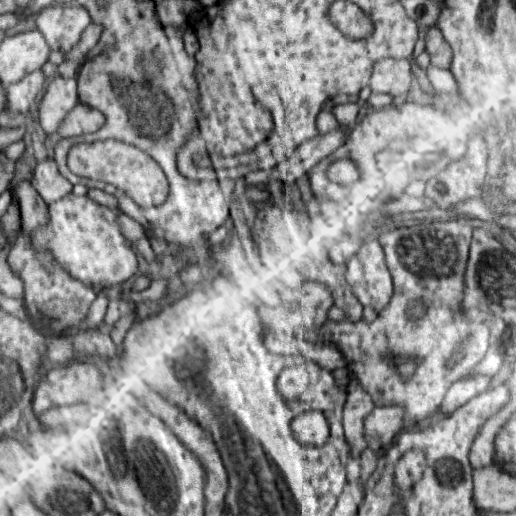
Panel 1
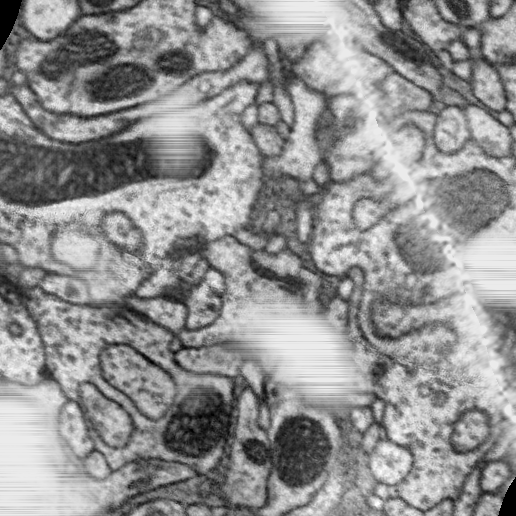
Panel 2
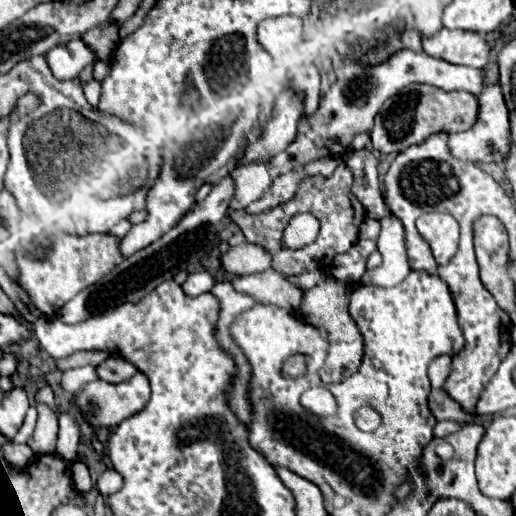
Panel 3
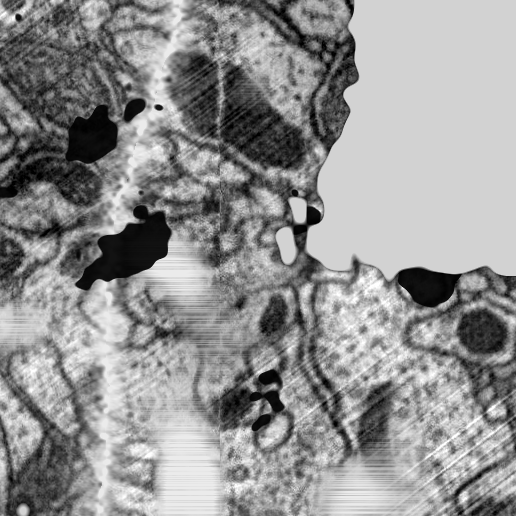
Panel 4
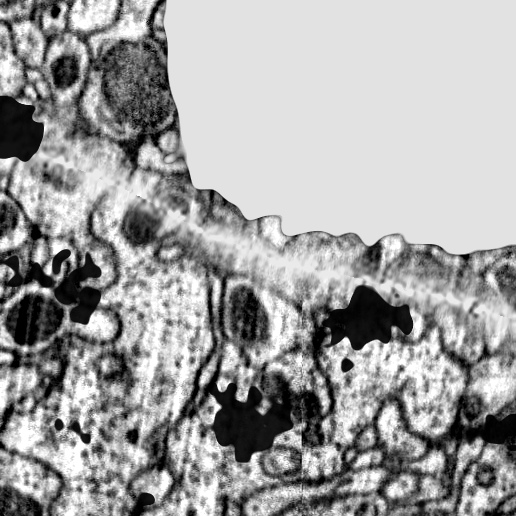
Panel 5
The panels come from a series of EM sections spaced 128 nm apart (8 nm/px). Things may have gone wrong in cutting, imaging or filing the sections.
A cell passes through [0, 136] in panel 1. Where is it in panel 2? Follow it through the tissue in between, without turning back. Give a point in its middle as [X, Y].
[458, 51]

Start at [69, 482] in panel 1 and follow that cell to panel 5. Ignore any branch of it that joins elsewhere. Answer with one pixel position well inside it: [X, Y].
[8, 502]

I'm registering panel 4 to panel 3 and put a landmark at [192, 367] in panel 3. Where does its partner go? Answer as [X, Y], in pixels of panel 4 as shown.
[371, 342]

